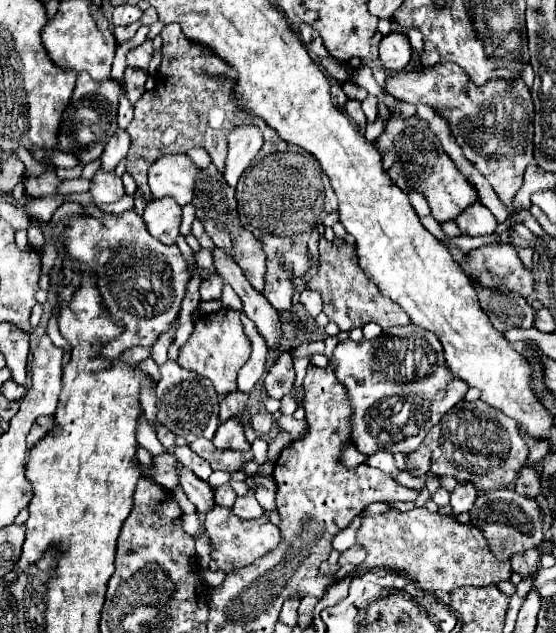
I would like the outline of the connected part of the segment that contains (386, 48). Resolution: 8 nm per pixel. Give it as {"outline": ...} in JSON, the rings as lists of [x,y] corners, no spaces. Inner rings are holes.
{"outline":[[[388,33],[380,41],[380,63],[386,71],[404,71],[412,61],[412,47],[404,33]]]}

